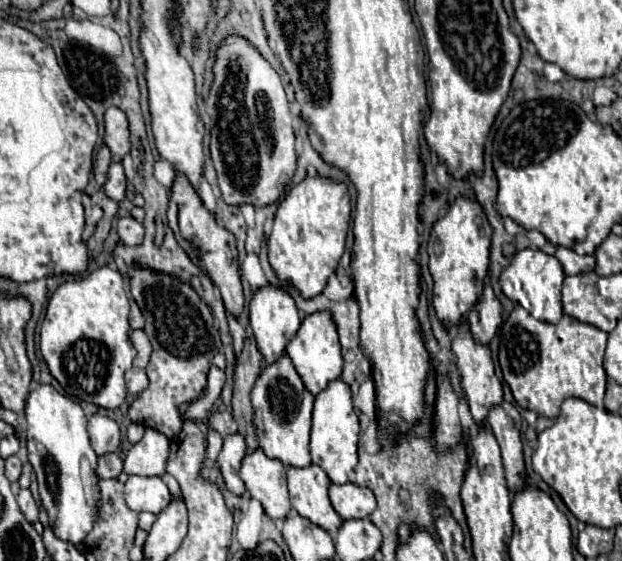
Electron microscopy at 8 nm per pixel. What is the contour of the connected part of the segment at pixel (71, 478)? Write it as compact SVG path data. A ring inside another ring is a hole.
M40 385L36 391L28 395L26 423L28 423L28 431L26 431L28 461L36 471L42 505L48 513L48 525L58 539L68 541L72 545L82 545L86 535L94 527L94 521L98 519L98 505L100 505L100 489L98 489L100 477L96 473L98 457L88 441L88 419L78 403L60 395L52 385Z

